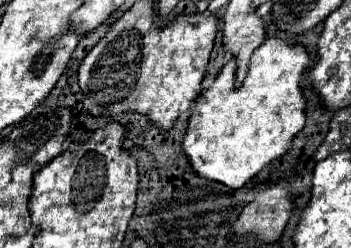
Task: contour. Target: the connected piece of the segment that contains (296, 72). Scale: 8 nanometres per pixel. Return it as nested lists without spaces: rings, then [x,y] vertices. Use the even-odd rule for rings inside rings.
[[[272,36],[254,50],[248,76],[244,84],[236,88],[236,58],[230,58],[216,76],[212,88],[204,90],[202,100],[188,118],[182,150],[190,158],[192,168],[200,176],[236,190],[266,164],[280,158],[306,122],[306,98],[300,82],[308,66],[310,54],[306,46]]]

